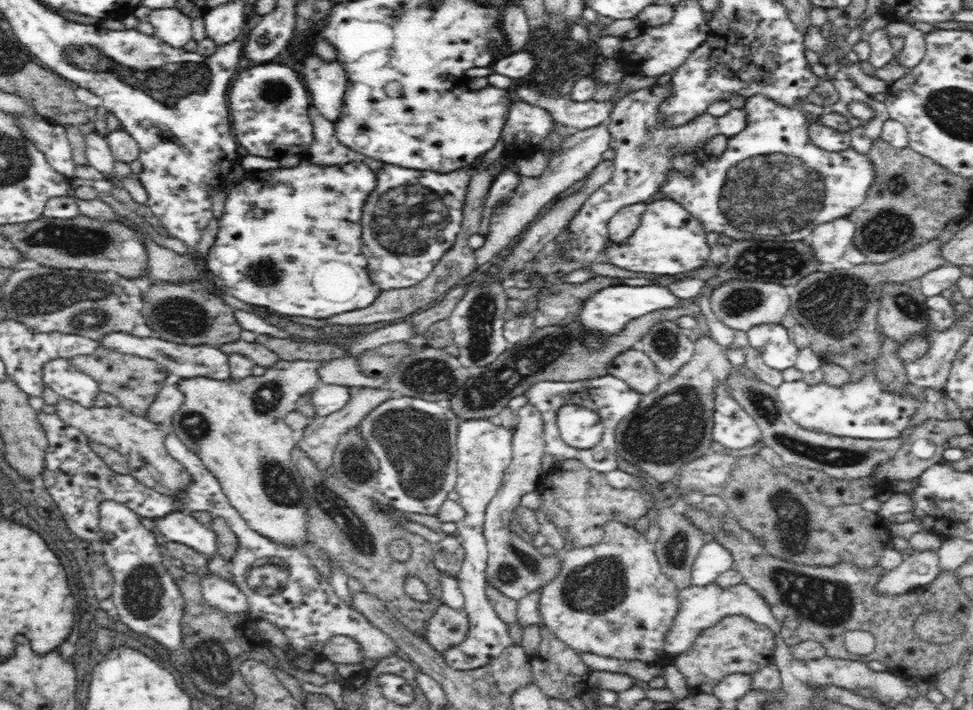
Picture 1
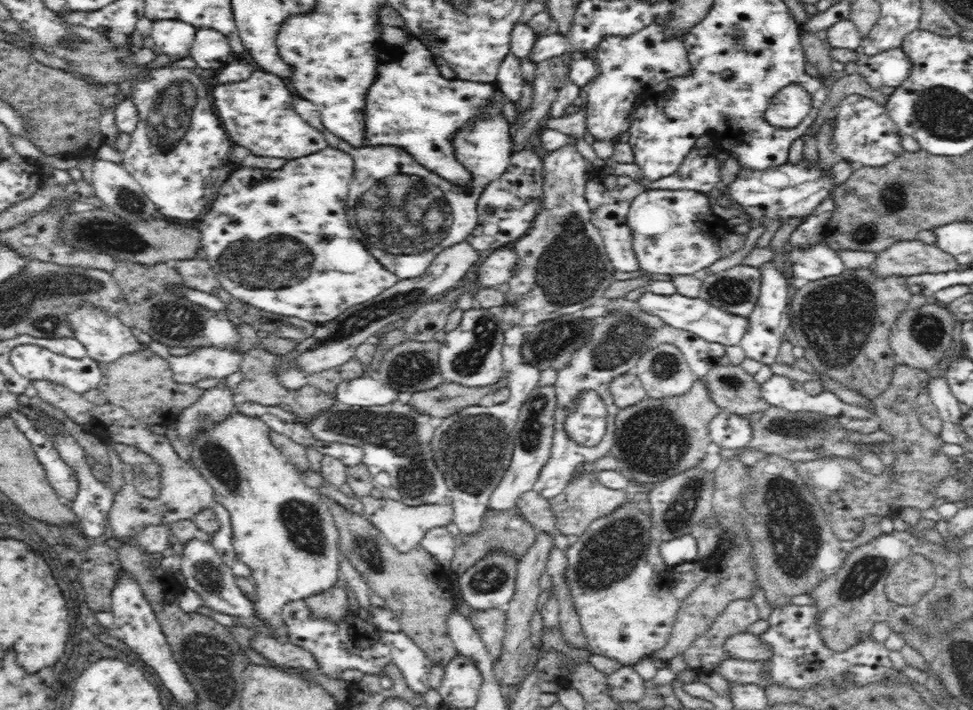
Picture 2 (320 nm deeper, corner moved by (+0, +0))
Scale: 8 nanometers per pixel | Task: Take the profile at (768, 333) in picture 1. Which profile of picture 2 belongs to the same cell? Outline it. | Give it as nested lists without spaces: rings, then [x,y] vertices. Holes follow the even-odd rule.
[[[774,260],[761,264],[759,269],[761,272],[760,294],[754,310],[748,317],[748,330],[742,336],[740,346],[746,357],[770,366],[776,362],[786,328],[791,324],[791,309],[788,304],[791,286],[786,282],[784,274]]]

